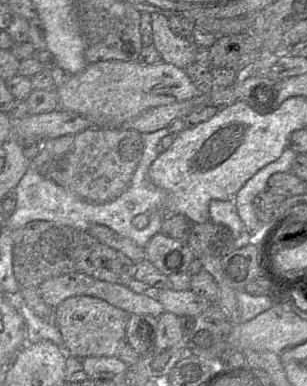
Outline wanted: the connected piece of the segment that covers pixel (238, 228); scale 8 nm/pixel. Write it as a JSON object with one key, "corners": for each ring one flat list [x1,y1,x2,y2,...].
{"corners":[[234,200,212,201,209,206,210,221,227,226,235,236,234,249,247,246,254,240,254,236,249,234,238,215]]}

